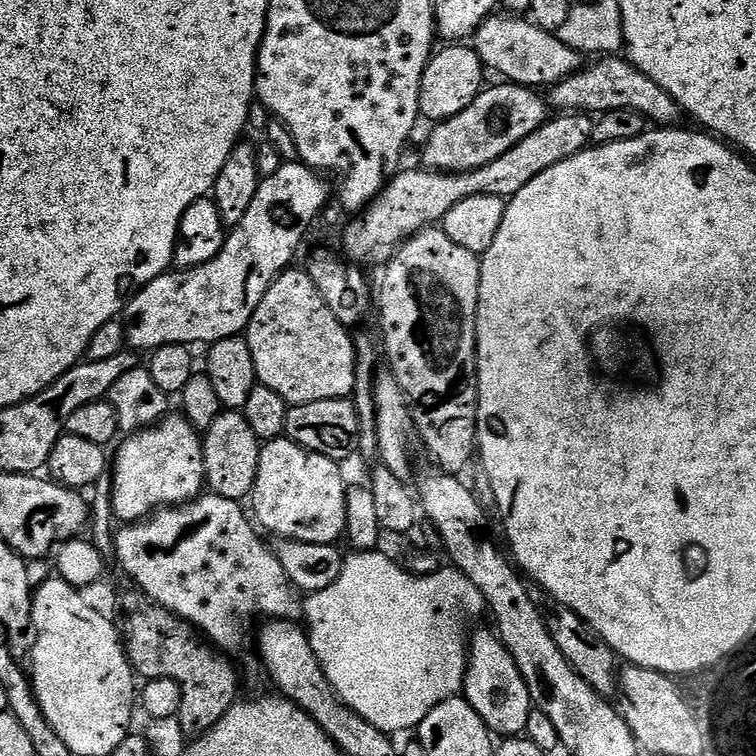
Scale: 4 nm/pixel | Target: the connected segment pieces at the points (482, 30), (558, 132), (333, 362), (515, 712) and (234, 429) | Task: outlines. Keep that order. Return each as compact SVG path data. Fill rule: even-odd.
M496 14L476 29L474 47L485 69L492 71L493 68L500 75L497 77L533 90L544 90L567 76L573 76L586 64L585 57L580 54L548 56L548 40L550 34L537 24L512 14Z
M588 114L553 115L538 130L534 130L534 134L526 134L518 146L506 150L502 158L494 158L494 162L478 170L451 174L431 170L397 171L345 230L343 251L361 265L387 264L410 237L424 228L439 225L445 214L458 206L458 202L478 194L511 198L522 190L522 186L526 186L526 182L534 182L538 174L550 170L550 166L558 166L558 162L574 158L574 154L592 144L593 123L593 117Z
M285 270L266 290L258 310L254 310L252 321L246 329L246 339L250 354L254 358L256 378L274 394L281 396L289 406L322 402L323 400L343 400L352 396L356 385L356 345L349 329L330 314L322 294L310 282L303 270Z
M480 630L470 638L468 665L465 668L462 694L479 717L486 722L489 731L504 738L521 735L527 726L534 705L529 688L521 676L516 663L499 637L490 630Z
M224 410L218 418L214 418L214 426L210 426L208 431L203 433L202 443L204 445L204 479L211 495L221 496L227 500L244 502L251 497L252 487L258 474L258 458L262 442L250 430L250 422L246 422L243 411Z

